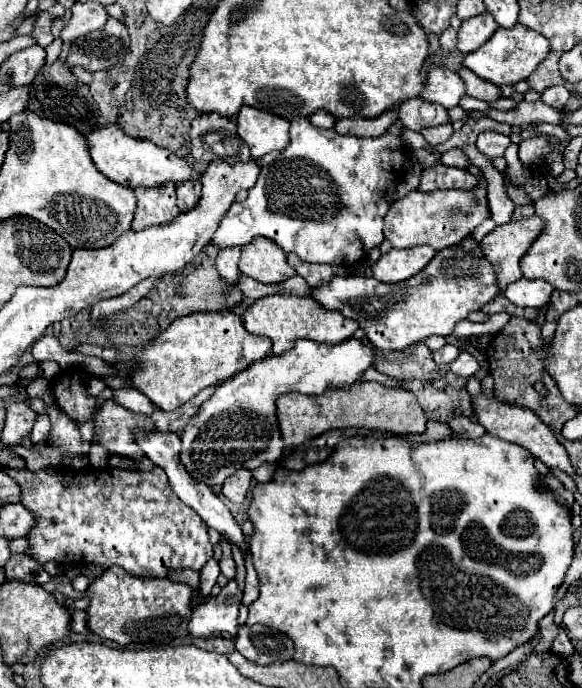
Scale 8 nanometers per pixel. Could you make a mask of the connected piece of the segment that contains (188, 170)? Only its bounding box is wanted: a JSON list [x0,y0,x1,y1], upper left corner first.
[86,125,202,189]

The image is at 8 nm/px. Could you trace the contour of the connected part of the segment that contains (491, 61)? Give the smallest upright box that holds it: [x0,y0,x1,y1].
[464,23,550,87]

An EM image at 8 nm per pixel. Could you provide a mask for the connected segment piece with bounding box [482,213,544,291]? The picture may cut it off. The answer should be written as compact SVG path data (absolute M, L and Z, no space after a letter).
M534 213L518 221L508 221L484 237L482 249L486 259L496 267L500 291L504 291L508 283L514 283L522 277L520 259L540 237L542 227L544 221Z

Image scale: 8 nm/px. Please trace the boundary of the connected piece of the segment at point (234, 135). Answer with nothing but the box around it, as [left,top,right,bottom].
[190,113,252,165]

